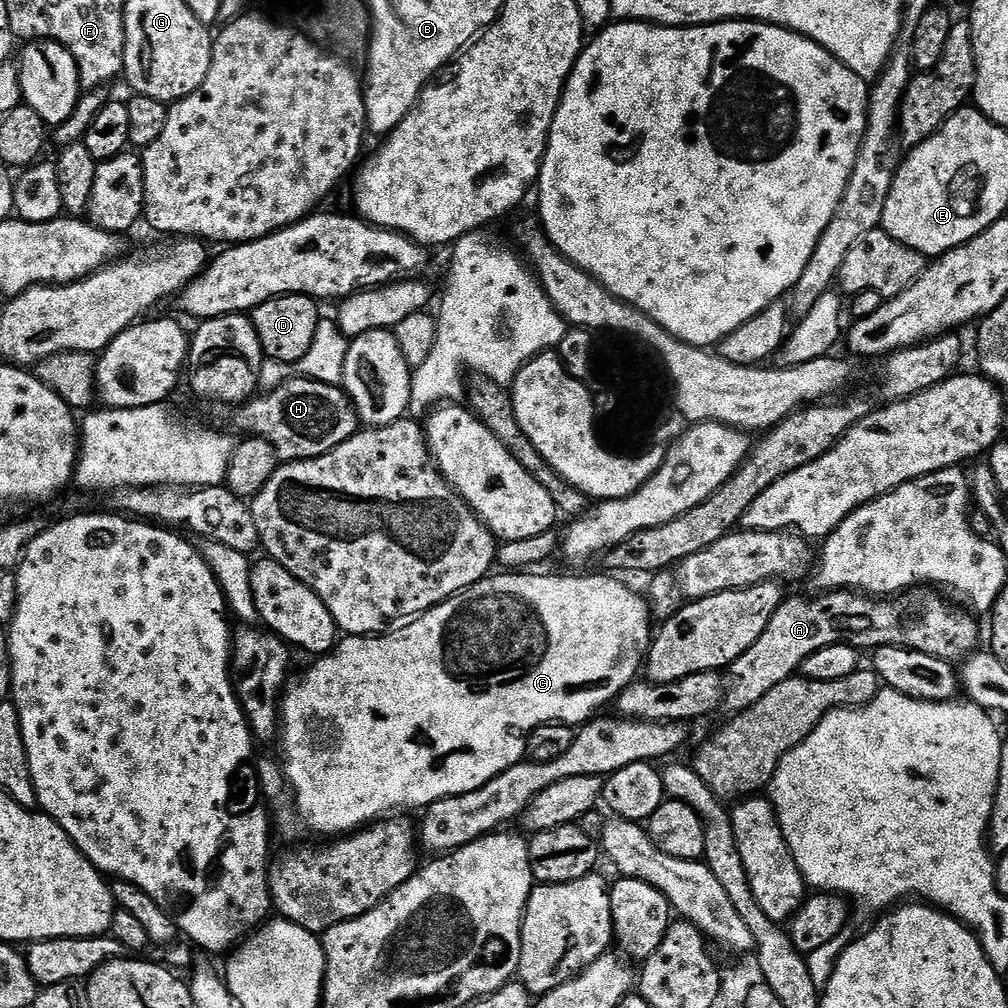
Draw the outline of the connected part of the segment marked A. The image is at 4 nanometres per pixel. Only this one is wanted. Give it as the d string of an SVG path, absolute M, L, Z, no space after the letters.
M917 586L899 593L895 598L877 598L851 590L816 594L813 600L796 596L786 598L778 606L774 618L762 630L762 638L746 650L730 666L726 676L723 711L745 712L784 680L797 675L800 663L810 654L831 644L851 644L861 650L894 646L913 648L949 662L960 662L981 647L977 617L947 604L932 586Z

